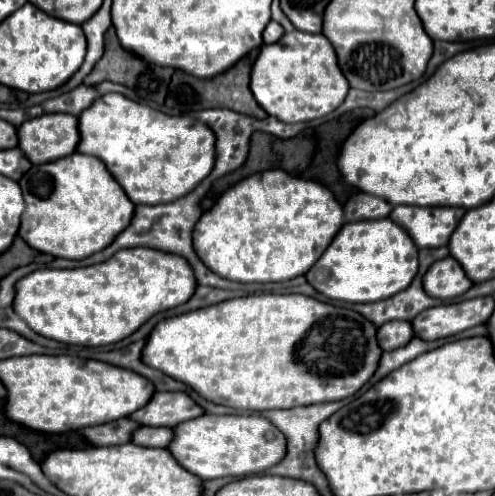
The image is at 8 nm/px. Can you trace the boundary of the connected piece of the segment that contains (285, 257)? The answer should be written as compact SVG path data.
M269 169L251 175L225 191L195 225L193 243L201 261L217 275L241 283L271 283L305 275L343 225L343 209L327 187L317 181L289 175L283 169Z

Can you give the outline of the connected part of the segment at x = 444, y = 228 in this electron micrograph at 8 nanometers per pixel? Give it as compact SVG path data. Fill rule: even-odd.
M395 207L389 217L411 235L417 247L443 247L463 215L463 207Z

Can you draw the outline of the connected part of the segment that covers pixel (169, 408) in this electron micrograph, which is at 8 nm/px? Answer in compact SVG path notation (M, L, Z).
M155 393L153 399L139 411L131 415L131 419L153 425L153 427L175 427L183 421L201 417L205 411L199 407L187 393Z

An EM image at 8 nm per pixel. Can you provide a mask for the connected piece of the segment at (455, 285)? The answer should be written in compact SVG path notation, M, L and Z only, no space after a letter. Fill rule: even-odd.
M453 257L435 261L423 277L425 291L437 299L459 297L467 289L471 289L471 285L473 285L473 281L465 275L463 267Z

